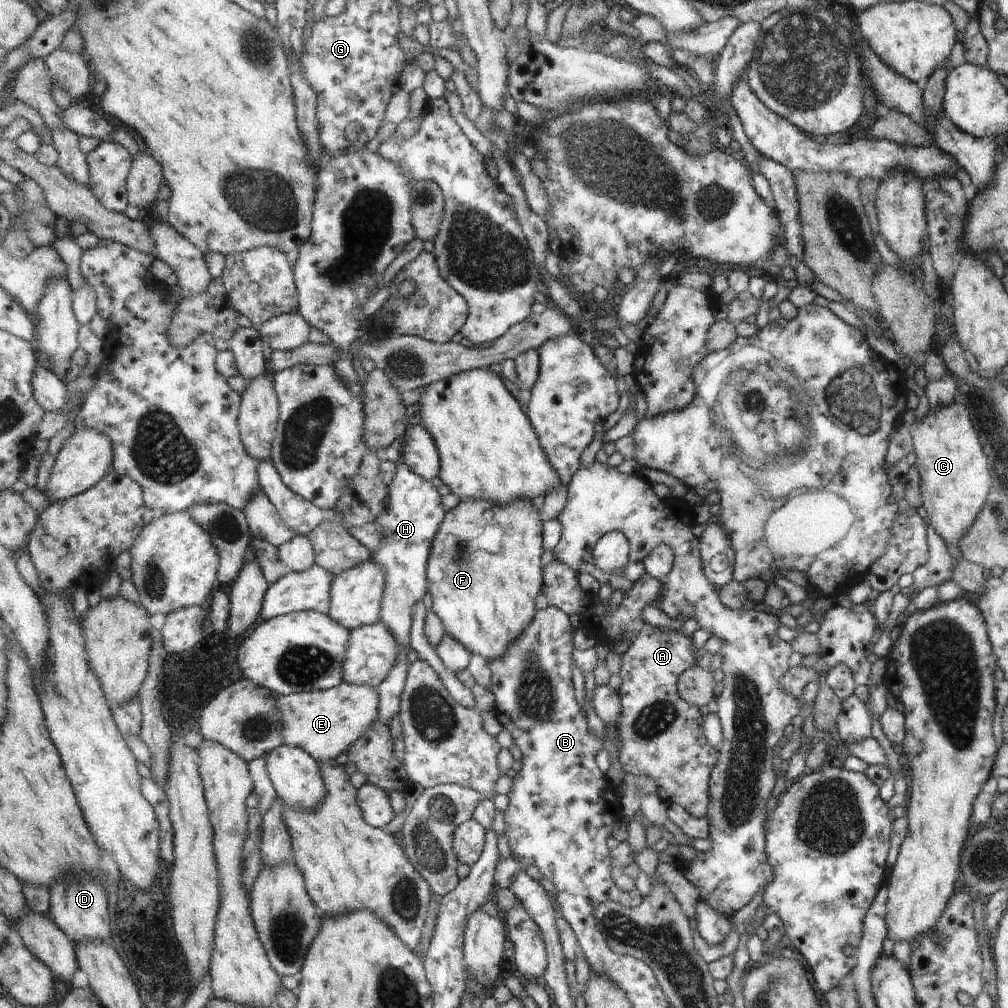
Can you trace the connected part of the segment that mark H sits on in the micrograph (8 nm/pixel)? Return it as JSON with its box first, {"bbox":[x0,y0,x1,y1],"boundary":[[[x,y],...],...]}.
{"bbox":[372,456,447,724],"boundary":[[[400,456],[397,465],[397,476],[388,486],[388,499],[385,500],[385,510],[377,516],[385,528],[385,540],[379,546],[379,552],[372,552],[372,560],[385,568],[388,577],[388,587],[385,588],[384,603],[381,604],[381,621],[389,626],[389,632],[397,636],[401,642],[401,658],[389,678],[377,687],[380,696],[380,715],[378,719],[383,724],[391,724],[391,720],[400,712],[400,700],[405,692],[409,670],[409,650],[411,650],[411,624],[413,624],[413,610],[425,598],[428,592],[428,564],[433,552],[434,538],[445,520],[447,510],[443,506],[443,498],[439,490],[405,464]]]}

